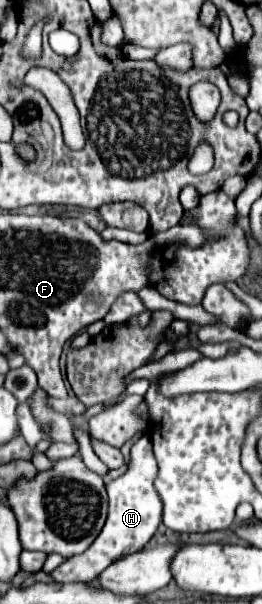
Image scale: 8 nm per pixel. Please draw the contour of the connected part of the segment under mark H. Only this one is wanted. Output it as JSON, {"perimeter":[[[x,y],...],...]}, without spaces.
{"perimeter":[[[142,436],[130,452],[130,462],[128,462],[128,472],[122,474],[120,478],[112,480],[106,490],[110,498],[110,510],[108,510],[108,520],[104,524],[104,530],[98,534],[98,538],[92,542],[92,546],[82,552],[72,556],[70,560],[64,560],[54,572],[50,572],[54,582],[66,584],[66,582],[94,582],[104,568],[114,564],[116,560],[138,552],[146,546],[146,542],[154,536],[158,524],[162,522],[162,506],[160,498],[154,490],[154,478],[156,478],[156,460],[152,454],[152,442],[148,436]]]}

